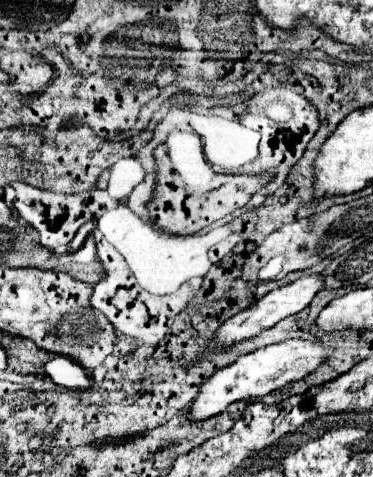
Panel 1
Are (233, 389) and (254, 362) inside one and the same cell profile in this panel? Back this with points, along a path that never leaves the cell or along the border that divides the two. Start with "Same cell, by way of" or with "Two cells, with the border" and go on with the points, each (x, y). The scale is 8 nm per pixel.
Same cell, by way of (249, 383)

